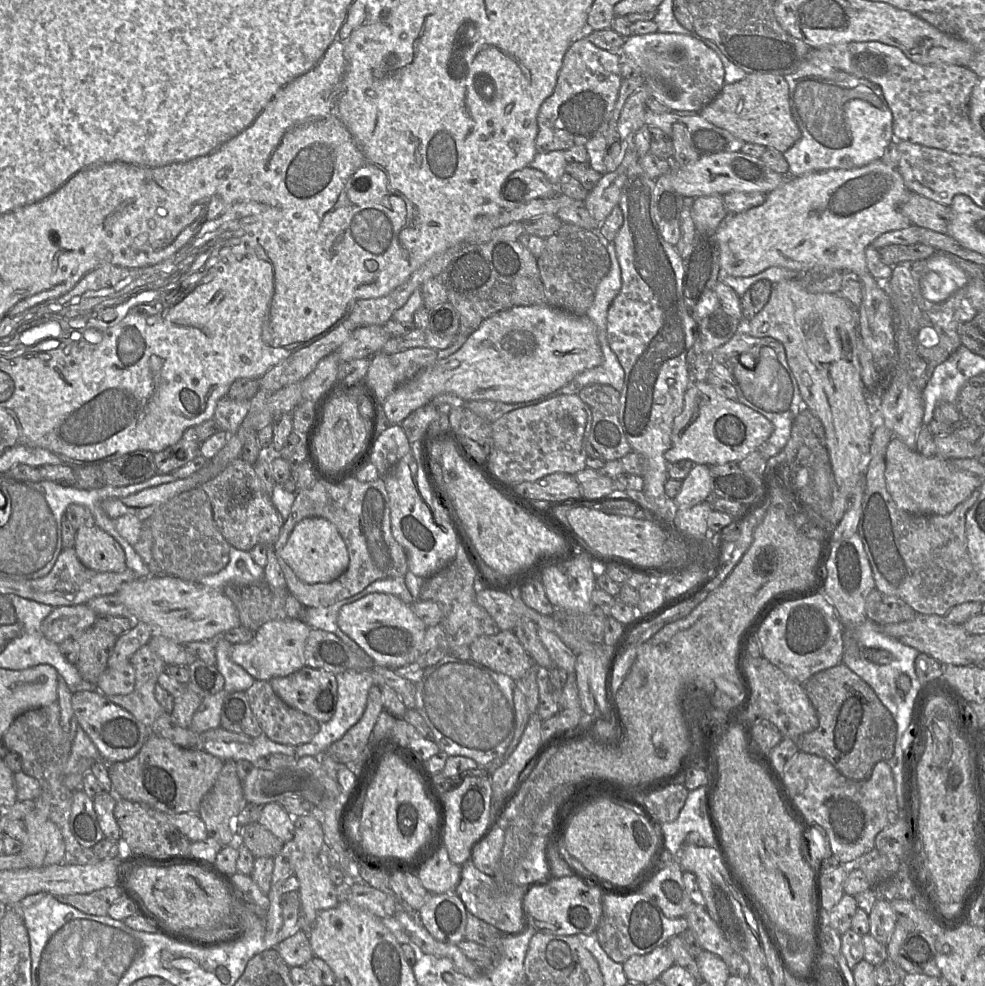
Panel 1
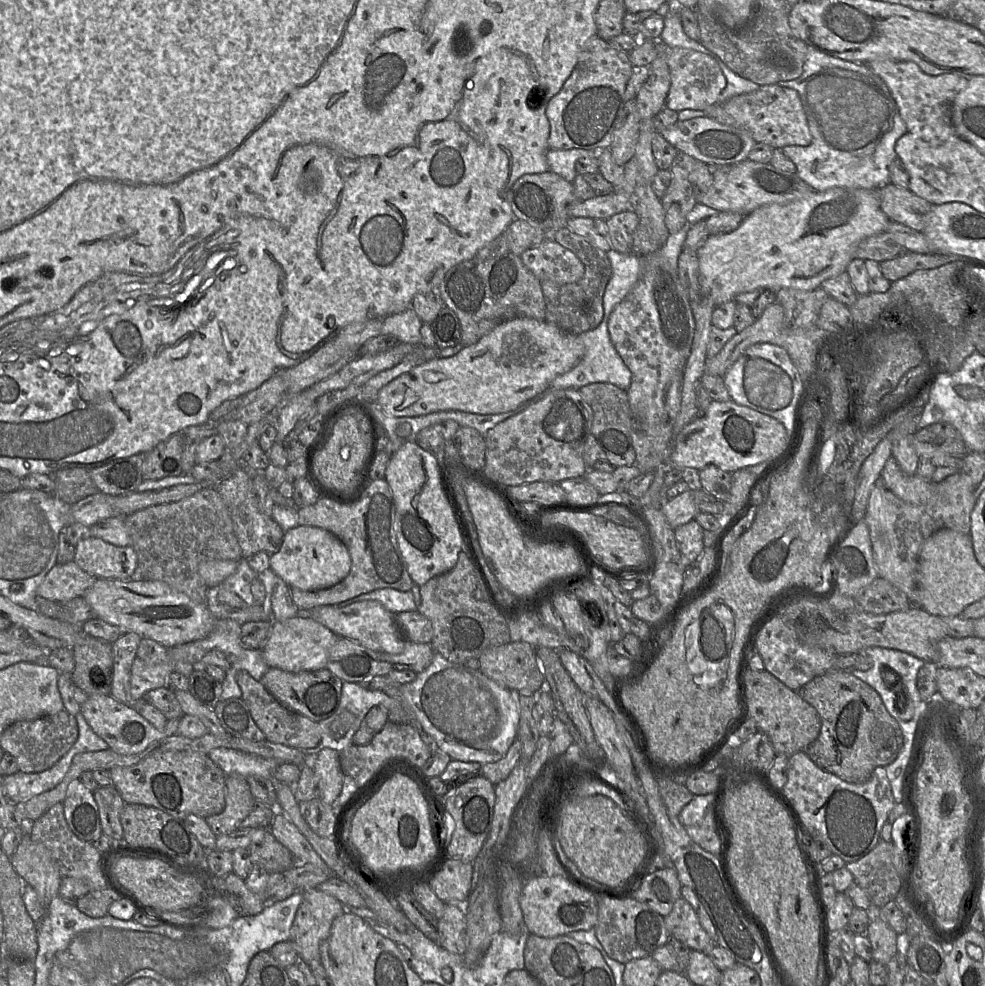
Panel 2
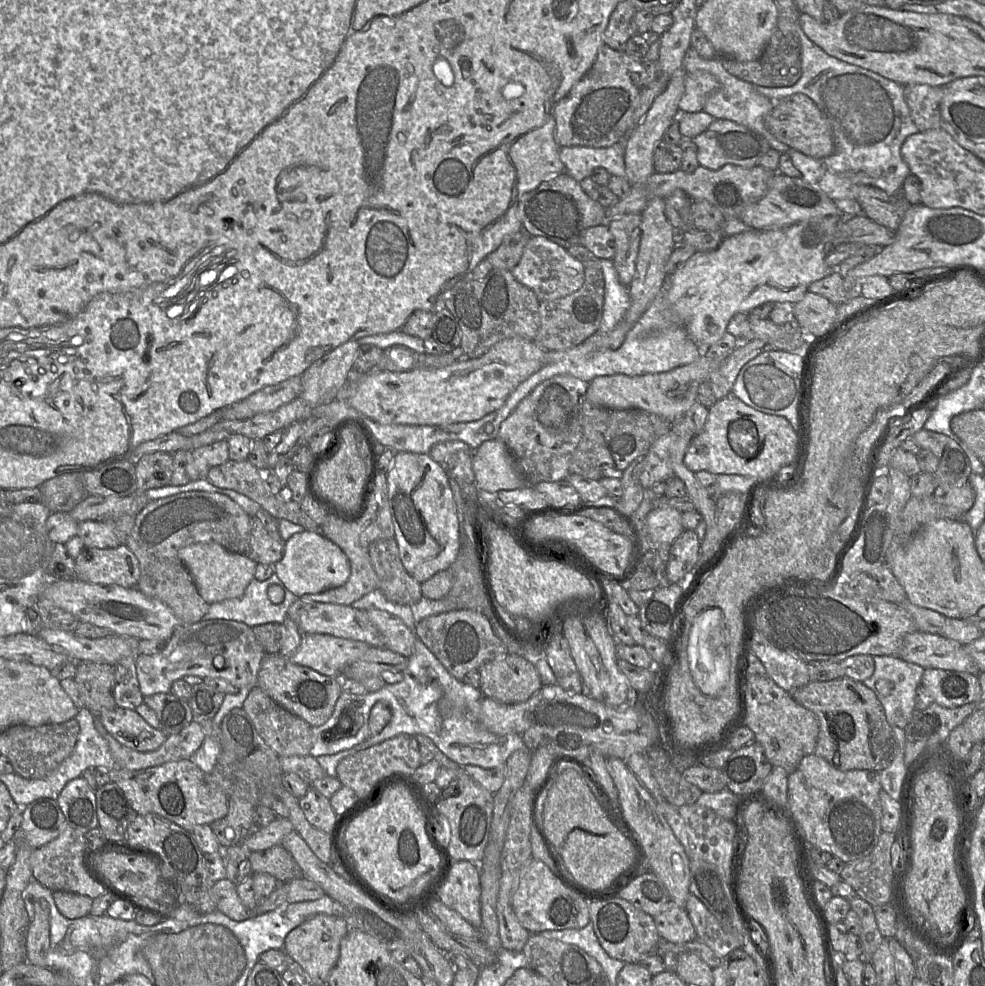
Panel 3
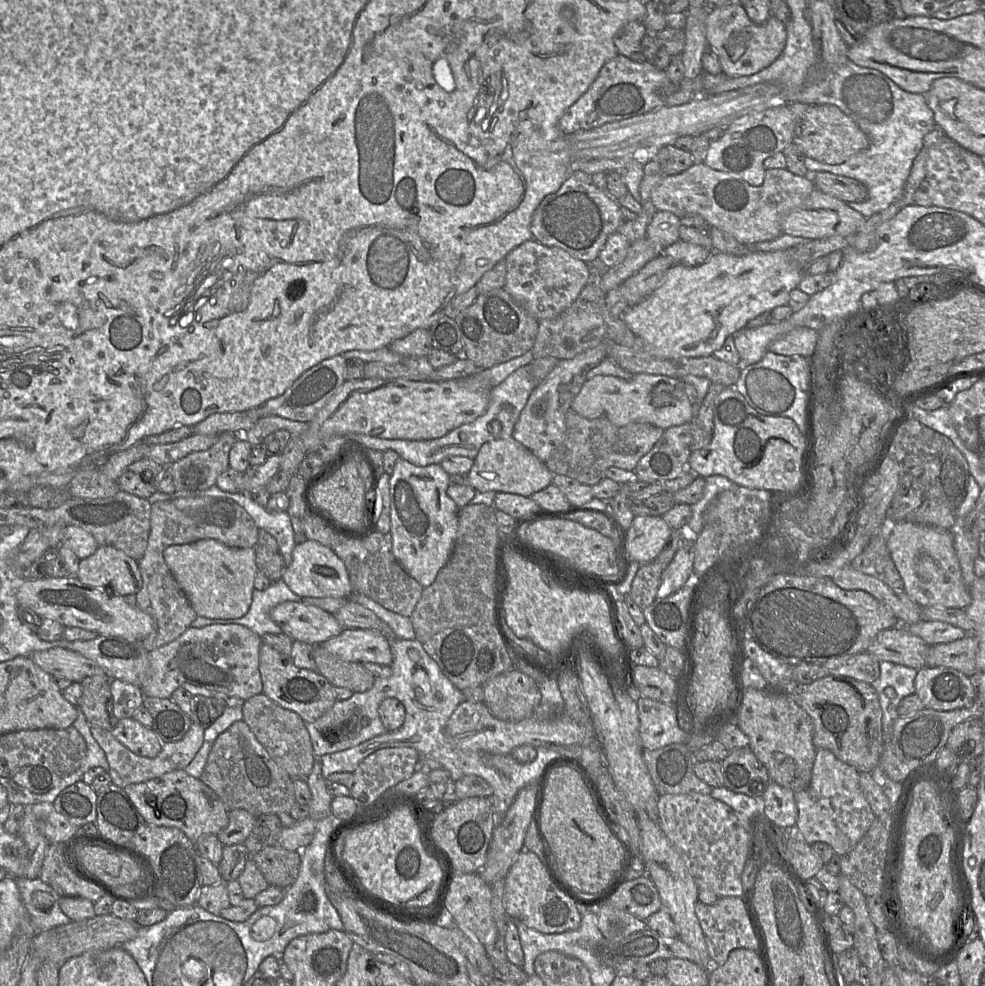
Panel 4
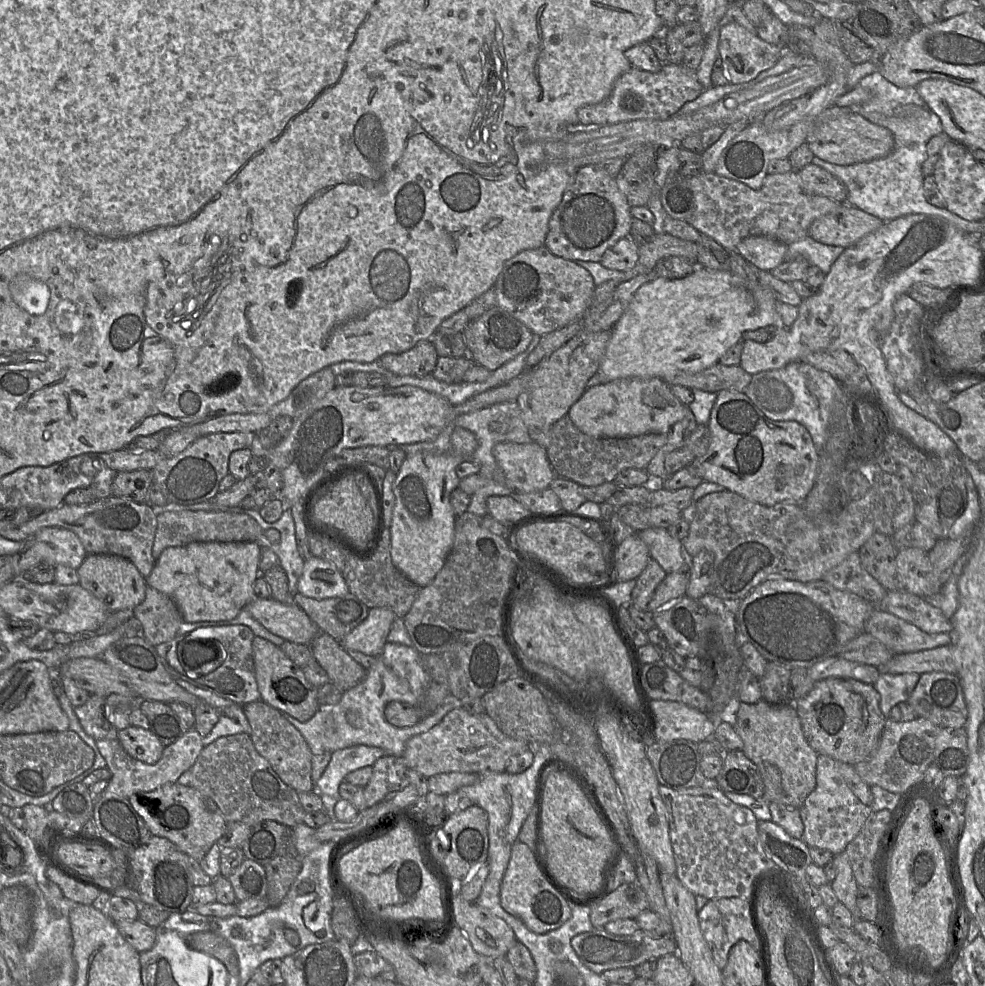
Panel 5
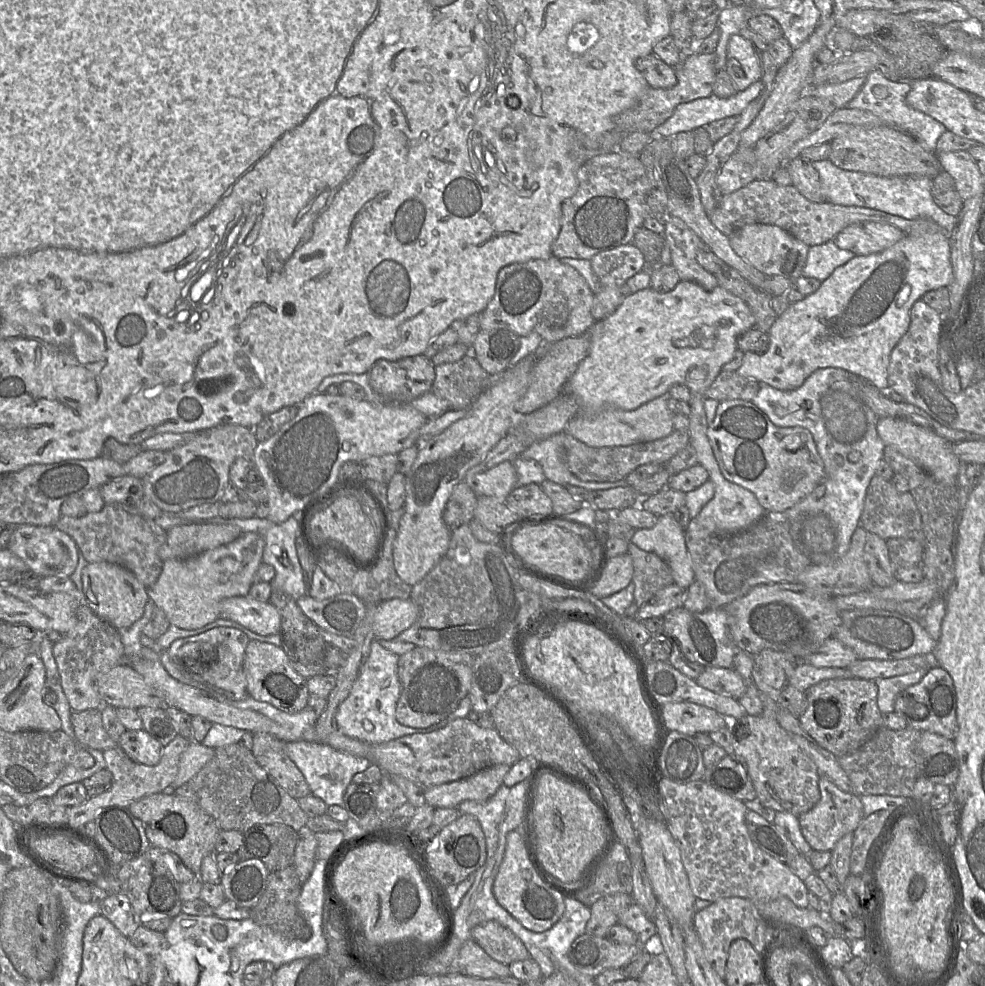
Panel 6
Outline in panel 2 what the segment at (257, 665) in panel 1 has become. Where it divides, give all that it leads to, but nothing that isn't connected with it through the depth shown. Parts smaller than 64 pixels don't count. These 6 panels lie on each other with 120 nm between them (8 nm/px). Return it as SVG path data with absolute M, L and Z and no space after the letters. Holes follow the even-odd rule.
M295 616L282 621L272 622L272 631L262 648L268 667L298 673L326 668L329 649L336 634L309 616Z

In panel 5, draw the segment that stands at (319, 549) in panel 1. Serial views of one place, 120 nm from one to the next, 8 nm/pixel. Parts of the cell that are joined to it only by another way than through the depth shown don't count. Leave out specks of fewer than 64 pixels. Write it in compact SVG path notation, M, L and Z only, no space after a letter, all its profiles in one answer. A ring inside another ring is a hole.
M313 555L304 560L297 588L299 593L315 599L341 597L350 592L342 572Z

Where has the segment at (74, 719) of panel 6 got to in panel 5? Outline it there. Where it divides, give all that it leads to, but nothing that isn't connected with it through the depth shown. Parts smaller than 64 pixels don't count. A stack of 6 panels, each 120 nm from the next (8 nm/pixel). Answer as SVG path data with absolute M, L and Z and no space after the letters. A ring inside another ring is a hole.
M90 694L85 704L74 707L74 712L84 729L94 740L118 739L118 730L104 714L104 696Z

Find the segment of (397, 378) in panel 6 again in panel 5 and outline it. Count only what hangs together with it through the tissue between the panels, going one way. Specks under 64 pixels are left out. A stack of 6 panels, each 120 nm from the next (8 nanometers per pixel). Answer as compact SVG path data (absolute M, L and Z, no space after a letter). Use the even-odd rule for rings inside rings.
M423 340L406 352L387 353L377 361L394 374L423 377L433 373L438 357L433 342Z

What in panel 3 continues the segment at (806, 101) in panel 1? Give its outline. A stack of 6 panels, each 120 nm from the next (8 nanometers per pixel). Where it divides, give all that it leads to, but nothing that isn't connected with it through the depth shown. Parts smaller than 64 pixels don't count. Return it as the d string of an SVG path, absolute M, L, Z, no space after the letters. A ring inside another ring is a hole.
M797 21L797 33L801 45L802 74L792 86L764 87L756 90L773 102L787 96L802 93L811 98L829 121L834 139L834 151L825 158L812 158L790 148L789 154L794 166L801 172L801 178L816 189L824 192L846 216L863 214L862 208L853 197L852 186L870 185L882 189L889 195L901 192L905 178L911 173L901 156L901 146L906 138L919 131L914 123L904 96L904 86L868 69L849 64L827 54L811 41Z

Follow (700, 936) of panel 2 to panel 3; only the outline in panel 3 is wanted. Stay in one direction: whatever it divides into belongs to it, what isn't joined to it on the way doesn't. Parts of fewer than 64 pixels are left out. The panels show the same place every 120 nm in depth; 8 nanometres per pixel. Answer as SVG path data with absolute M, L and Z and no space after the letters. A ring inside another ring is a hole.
M672 900L668 909L653 917L661 940L682 944L697 938L694 926L685 910Z

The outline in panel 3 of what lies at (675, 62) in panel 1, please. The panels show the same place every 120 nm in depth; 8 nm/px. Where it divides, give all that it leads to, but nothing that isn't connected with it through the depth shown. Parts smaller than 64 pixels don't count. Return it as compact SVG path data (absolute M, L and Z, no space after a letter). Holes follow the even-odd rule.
M687 72L685 92L679 102L679 110L684 112L703 111L708 97L720 87L718 79L709 72Z

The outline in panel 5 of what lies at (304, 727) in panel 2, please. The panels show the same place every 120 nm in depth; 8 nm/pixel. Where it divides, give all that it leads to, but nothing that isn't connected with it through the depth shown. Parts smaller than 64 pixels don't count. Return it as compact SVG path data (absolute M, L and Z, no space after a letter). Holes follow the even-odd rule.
M262 699L249 702L243 708L251 726L251 739L259 754L268 760L282 781L297 792L313 791L313 754L299 730L289 722L284 713Z

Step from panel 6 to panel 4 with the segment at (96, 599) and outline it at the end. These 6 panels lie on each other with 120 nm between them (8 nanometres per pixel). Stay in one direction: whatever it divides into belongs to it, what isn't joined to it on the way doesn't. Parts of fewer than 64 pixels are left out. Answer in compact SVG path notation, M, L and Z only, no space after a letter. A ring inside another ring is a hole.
M105 545L80 560L77 578L84 584L115 595L135 595L142 587L138 561L121 550Z

